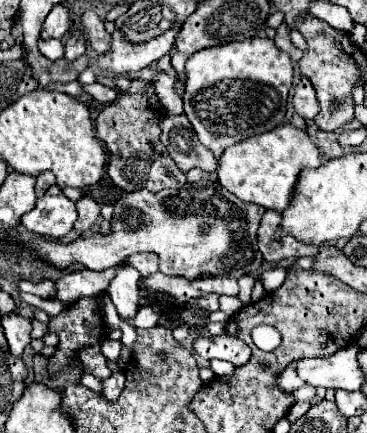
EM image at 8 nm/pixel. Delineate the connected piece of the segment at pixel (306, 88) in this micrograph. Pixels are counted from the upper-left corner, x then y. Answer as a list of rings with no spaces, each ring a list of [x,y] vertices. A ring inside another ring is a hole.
[[[302,78],[300,84],[296,86],[294,90],[294,110],[306,120],[306,122],[314,122],[316,114],[320,112],[320,106],[318,106],[318,100],[316,100],[316,92],[312,90],[312,84]]]

